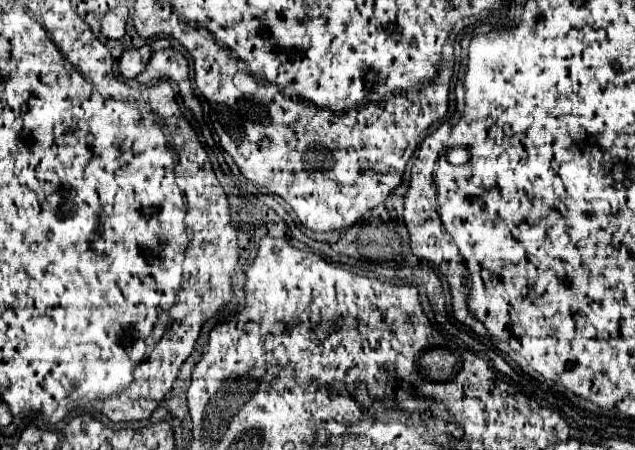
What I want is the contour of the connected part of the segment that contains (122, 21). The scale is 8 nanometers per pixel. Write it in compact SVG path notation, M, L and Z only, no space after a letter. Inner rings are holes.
M109 12L103 18L101 32L107 38L123 38L125 36L125 24L127 24L127 16L119 16L117 12Z

